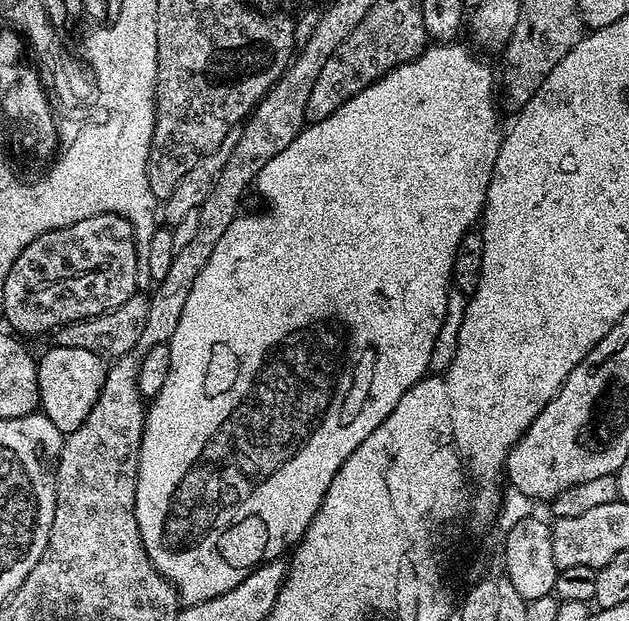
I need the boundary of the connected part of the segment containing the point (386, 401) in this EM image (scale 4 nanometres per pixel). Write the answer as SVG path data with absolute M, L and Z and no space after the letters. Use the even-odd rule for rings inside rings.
M453 41L453 42L451 42L451 43L441 43L441 44L439 44L439 45L432 45L432 46L429 46L429 47L428 47L428 48L427 48L427 49L426 49L426 50L425 50L425 51L424 51L424 52L422 52L422 54L421 54L421 55L420 55L420 56L418 56L418 58L416 58L416 59L415 59L415 60L414 60L414 62L413 62L413 63L404 63L404 64L403 64L403 65L401 65L401 67L396 67L396 68L394 68L394 69L393 69L393 71L390 71L390 72L388 72L388 74L387 74L387 75L385 75L385 76L384 76L384 78L383 78L383 79L379 79L379 81L378 81L378 82L376 82L376 83L371 83L371 85L369 85L369 86L368 86L368 88L367 88L367 89L366 89L366 90L365 90L365 91L363 91L363 92L362 92L362 93L358 93L358 94L357 94L357 95L356 95L356 96L354 96L354 97L353 97L353 98L352 98L352 99L351 99L351 100L350 100L350 101L346 101L346 105L342 105L342 106L341 106L341 107L340 107L340 108L338 108L338 110L336 110L336 111L335 111L335 112L334 112L334 113L330 113L330 117L326 117L326 118L325 118L325 119L323 119L323 120L322 120L322 121L318 121L318 122L317 122L317 123L313 123L313 124L311 124L311 125L308 125L308 126L305 126L305 128L304 128L304 130L303 130L303 131L301 131L301 133L300 133L300 135L299 135L299 136L298 136L298 137L294 137L294 141L290 141L290 145L286 145L286 149L282 149L282 153L278 153L278 157L274 157L274 161L270 161L270 162L269 162L269 163L267 163L267 164L266 164L266 165L265 165L265 167L264 167L264 168L263 168L263 169L262 169L262 173L261 173L261 174L260 174L260 176L259 176L259 177L257 177L257 178L256 178L256 181L255 181L255 184L254 184L254 187L255 187L255 190L257 190L257 189L258 189L258 190L260 190L260 191L261 191L261 193L262 193L262 194L264 194L264 195L265 195L265 197L266 197L266 198L268 198L268 207L269 207L269 209L270 209L270 210L272 210L272 215L247 215L247 213L244 213L244 214L241 214L241 215L240 215L240 216L239 216L239 217L237 217L237 219L235 219L235 220L234 220L234 222L232 222L232 224L231 224L231 225L230 225L230 229L226 229L226 233L222 233L222 241L218 241L218 245L214 245L214 253L210 253L210 261L206 261L206 269L202 269L202 273L198 273L198 281L194 281L194 289L190 289L190 297L186 297L186 309L182 309L182 317L181 317L181 318L180 318L180 320L179 320L179 321L178 321L178 329L174 329L174 333L173 333L173 334L172 334L172 337L171 337L171 340L170 340L170 342L169 342L169 343L168 343L168 348L169 348L169 349L170 349L170 373L166 373L166 385L162 385L162 389L161 389L161 390L160 390L160 392L159 392L159 393L157 393L157 395L156 395L156 396L155 396L155 397L154 397L154 398L153 398L153 399L152 399L152 400L151 400L151 403L150 403L150 406L149 406L149 407L148 407L148 408L147 408L147 411L146 411L146 414L145 414L145 417L144 417L144 436L143 436L143 437L142 437L142 441L141 441L141 442L140 442L140 468L139 468L139 469L138 469L138 477L137 477L137 478L136 478L136 516L137 516L137 517L138 517L138 529L139 529L139 530L140 530L140 536L141 536L141 537L142 537L142 541L143 541L143 542L144 542L144 548L145 548L145 549L146 549L146 553L147 553L147 554L148 554L148 556L149 556L149 557L150 557L150 561L151 561L151 562L152 562L152 563L153 563L153 565L154 565L154 566L156 566L156 568L157 568L157 569L158 569L158 570L160 570L160 573L161 573L161 575L164 575L164 576L166 576L166 578L167 578L167 579L169 579L169 580L170 580L170 581L171 581L171 582L172 582L172 585L173 585L173 587L175 587L175 588L176 588L176 590L177 590L177 592L178 592L178 594L179 594L179 596L180 596L180 598L181 598L181 600L183 600L183 602L184 602L184 603L185 603L185 604L188 604L188 605L191 605L191 604L194 604L194 603L204 603L204 602L206 602L206 600L207 600L207 599L213 599L213 598L214 598L214 597L218 597L218 596L219 596L219 595L225 595L225 593L227 593L227 592L228 592L228 591L229 591L229 590L230 590L230 589L234 589L234 588L235 588L235 587L236 587L236 586L237 586L237 585L239 585L239 583L241 583L241 581L242 581L242 580L244 580L244 578L245 578L245 577L246 577L246 576L248 576L248 574L250 574L250 573L251 573L251 571L255 571L255 570L256 570L256 568L257 568L257 567L263 567L263 566L264 566L264 564L265 564L265 563L270 563L270 562L273 562L273 561L276 561L276 560L279 560L279 559L280 559L280 558L281 558L281 556L280 556L280 554L282 554L282 553L283 553L283 551L284 551L284 550L286 550L286 551L285 551L285 552L287 552L287 551L288 551L288 550L289 550L289 547L290 547L290 544L291 544L291 543L292 543L292 542L293 542L293 540L296 540L296 541L298 541L298 540L299 540L299 539L300 539L300 538L302 538L302 537L303 537L303 535L304 535L304 531L305 531L305 529L306 529L306 528L308 528L308 526L309 526L309 525L310 525L310 521L311 521L311 520L312 520L312 519L313 519L313 517L314 517L314 516L315 516L315 515L316 515L316 510L318 510L318 509L319 509L319 508L320 508L320 502L321 502L321 501L323 501L323 500L324 500L324 494L325 494L325 493L327 493L327 492L328 492L328 486L330 486L330 485L331 485L331 484L332 484L332 478L334 478L334 476L336 476L336 474L337 474L337 473L338 473L338 469L339 469L339 468L340 468L340 467L341 467L341 465L343 465L343 464L344 464L344 463L345 463L345 461L346 461L346 460L348 460L348 458L349 458L349 457L350 457L350 453L354 453L354 449L358 449L358 445L362 445L362 441L366 441L366 437L370 437L370 433L374 433L374 429L378 429L378 425L382 425L382 421L386 421L386 417L390 417L390 413L391 413L391 412L392 412L392 410L393 410L393 409L394 409L394 405L398 405L398 401L402 401L402 397L403 397L403 396L404 396L404 395L405 395L405 394L406 394L406 393L407 393L407 392L408 392L408 390L409 390L409 389L411 389L411 387L413 387L413 386L414 386L414 384L416 384L416 382L417 382L417 381L418 381L418 380L420 380L420 379L423 379L423 378L424 378L424 376L425 376L425 375L427 375L427 374L429 374L429 371L430 371L430 368L431 368L431 365L432 365L432 350L433 350L433 349L434 349L434 345L435 345L435 344L436 344L436 338L437 338L437 337L438 337L438 333L439 333L439 332L440 332L440 330L441 330L441 329L442 329L442 325L443 325L443 324L444 324L444 318L445 318L445 317L446 317L446 313L447 313L447 312L448 312L448 288L449 288L449 287L451 287L451 286L453 286L453 283L454 283L454 268L455 268L455 265L456 265L456 253L457 253L457 251L459 251L459 249L460 249L460 242L462 242L462 241L463 241L463 240L464 240L464 235L465 235L465 234L466 234L466 232L467 232L467 231L470 231L470 230L473 230L473 228L475 228L475 227L476 227L476 226L477 226L477 223L478 223L478 220L479 220L479 219L480 219L480 218L481 218L481 215L482 215L482 212L483 212L483 209L484 209L484 200L485 200L485 199L487 199L487 197L488 197L488 186L489 186L489 185L490 185L490 181L491 181L491 180L492 180L492 170L493 170L493 169L494 169L494 165L495 165L495 164L496 164L496 158L497 158L497 157L498 157L498 153L499 153L499 152L500 152L500 145L501 145L501 142L502 142L502 127L501 127L501 131L500 131L500 119L499 119L499 117L498 117L498 116L496 116L496 103L495 103L495 101L494 101L494 100L492 100L492 83L493 83L493 87L494 87L494 71L491 71L491 69L490 69L490 68L488 68L488 67L487 67L487 65L486 65L486 64L484 64L484 63L483 63L483 61L482 61L482 60L480 60L480 59L475 59L475 57L474 57L474 56L472 56L472 55L471 55L471 53L470 53L470 52L468 52L468 51L467 51L467 49L466 49L466 48L464 48L464 47L463 47L463 45L462 45L462 44L460 44L460 41Z

